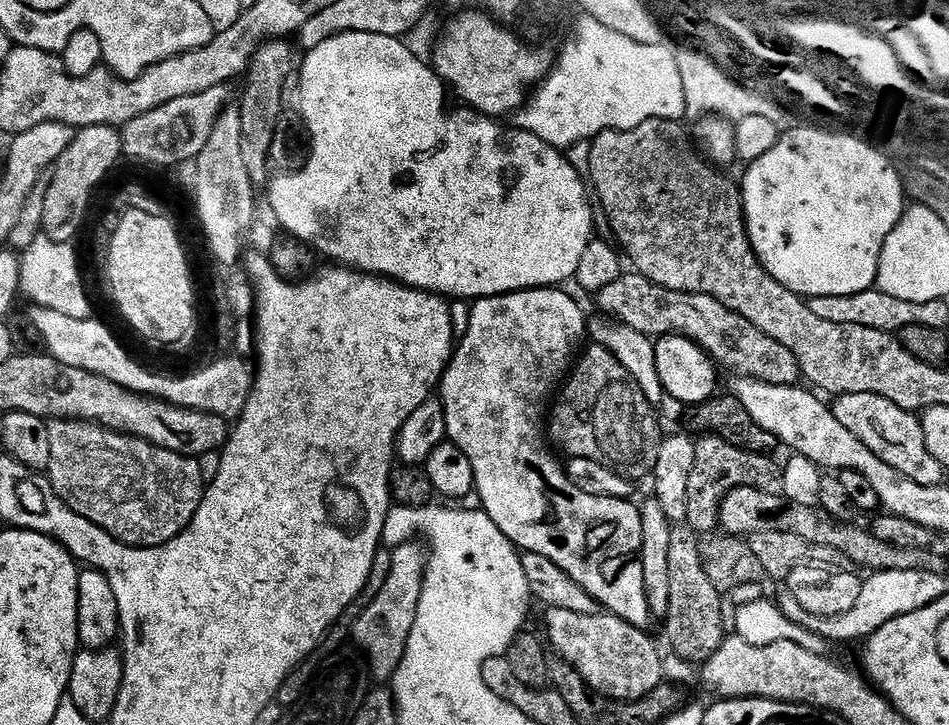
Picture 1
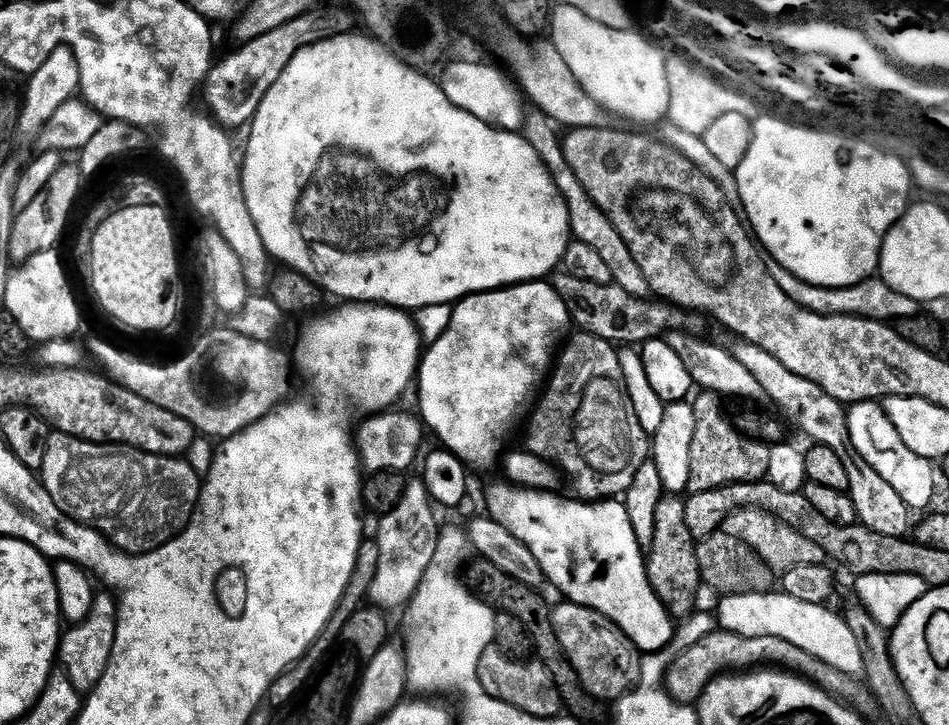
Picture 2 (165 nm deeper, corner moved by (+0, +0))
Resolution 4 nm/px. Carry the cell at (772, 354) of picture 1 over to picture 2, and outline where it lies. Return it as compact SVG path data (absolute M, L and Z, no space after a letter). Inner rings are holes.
M560 270L555 273L554 287L557 294L567 304L571 319L573 321L576 319L575 327L586 332L593 332L598 338L611 342L613 346L644 344L655 336L663 337L673 327L671 307L660 302L651 304L651 299L630 294L614 282L598 285Z

